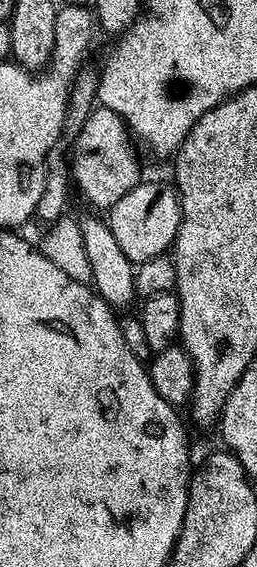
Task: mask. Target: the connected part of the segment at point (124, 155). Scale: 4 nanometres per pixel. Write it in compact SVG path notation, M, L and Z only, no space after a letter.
M97 106L89 113L78 139L70 150L71 182L75 190L84 194L84 199L92 207L107 209L114 206L130 189L134 189L142 181L140 163L136 160L136 151L132 148L133 136L130 134L124 120L119 119L114 112L102 106Z

